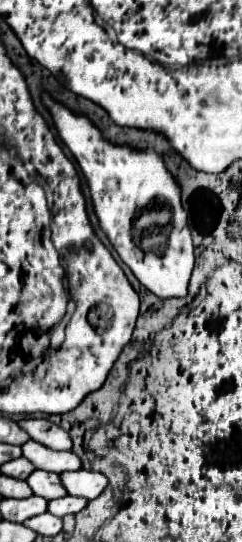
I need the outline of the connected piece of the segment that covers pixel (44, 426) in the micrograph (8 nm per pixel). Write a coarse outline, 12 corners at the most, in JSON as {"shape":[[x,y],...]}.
{"shape":[[47,419],[19,425],[55,451],[73,447],[71,435]]}

